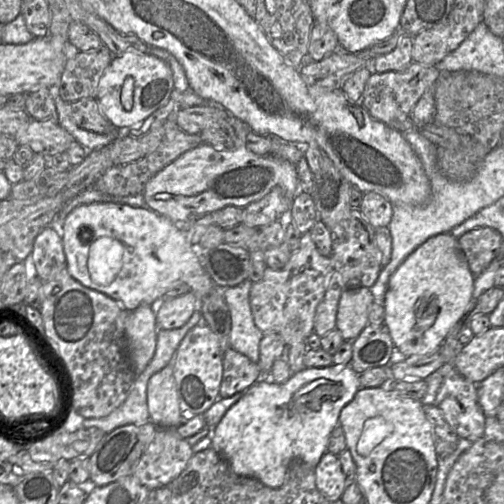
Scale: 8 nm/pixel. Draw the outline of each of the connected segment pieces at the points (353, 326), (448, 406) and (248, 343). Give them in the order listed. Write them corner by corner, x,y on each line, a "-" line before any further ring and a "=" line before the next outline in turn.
368,287
345,288
340,296
336,328
344,341
355,340
369,324
368,315
374,302
=
443,365
436,372
441,372
444,379
437,392
435,405
441,409
445,420
459,438
477,441
484,436
487,418
478,402
478,385
464,378
452,365
=
248,278
237,286
222,289
231,314
230,345
233,349
258,363
260,341
264,333
256,326
250,306
253,282

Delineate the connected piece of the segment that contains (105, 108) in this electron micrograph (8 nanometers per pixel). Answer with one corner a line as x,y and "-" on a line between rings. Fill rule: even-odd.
126,51
112,58
99,81
96,99
101,112
112,126
126,131
142,123
152,113
167,104
173,89
172,71
162,59
149,53
-
128,77
134,79
133,105
130,110
126,110
121,102
123,85

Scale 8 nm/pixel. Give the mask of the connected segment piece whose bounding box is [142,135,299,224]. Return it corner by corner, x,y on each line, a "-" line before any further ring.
236,135
236,147
232,150
216,150
207,143
201,143
183,153
151,178
142,194
149,209
175,224
182,224
189,217
213,213
229,205
244,208
249,203
262,199
275,186
282,187
288,196
294,197
299,192
296,165
276,156
255,154
246,147
245,141
241,141

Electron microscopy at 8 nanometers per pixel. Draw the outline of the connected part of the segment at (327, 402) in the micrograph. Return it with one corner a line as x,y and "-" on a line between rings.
330,365
319,368
305,368
299,372
293,373
289,380
285,383
276,383
273,381
257,381
247,390
244,395
230,407
219,423
212,430
211,447
230,465
231,469
238,475
253,477
271,488
279,488
286,479
289,466
294,461
302,461
315,468
321,457
327,452
327,446
332,431
339,423
339,416
342,408
347,405
361,388
360,375
354,371
350,365

